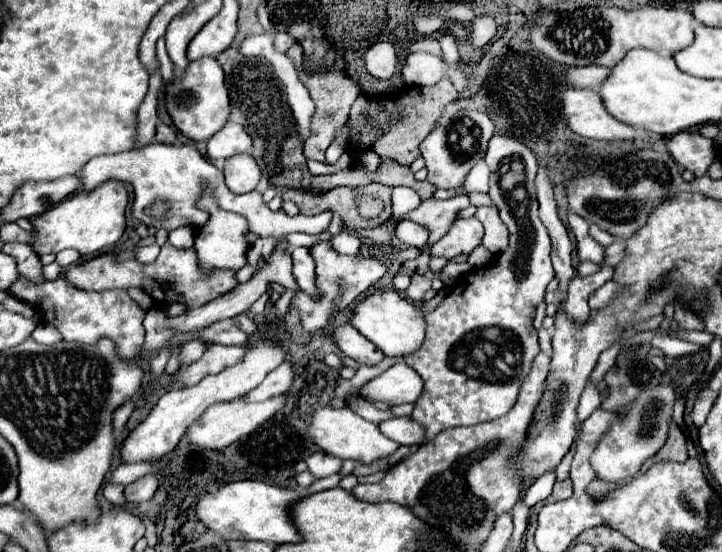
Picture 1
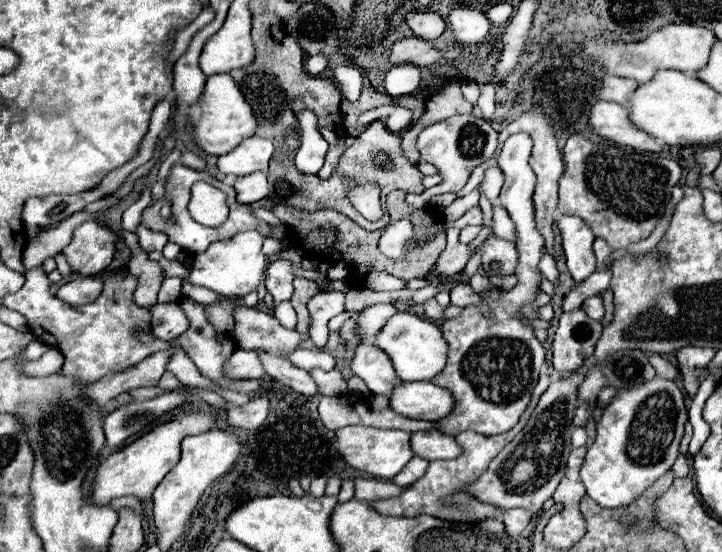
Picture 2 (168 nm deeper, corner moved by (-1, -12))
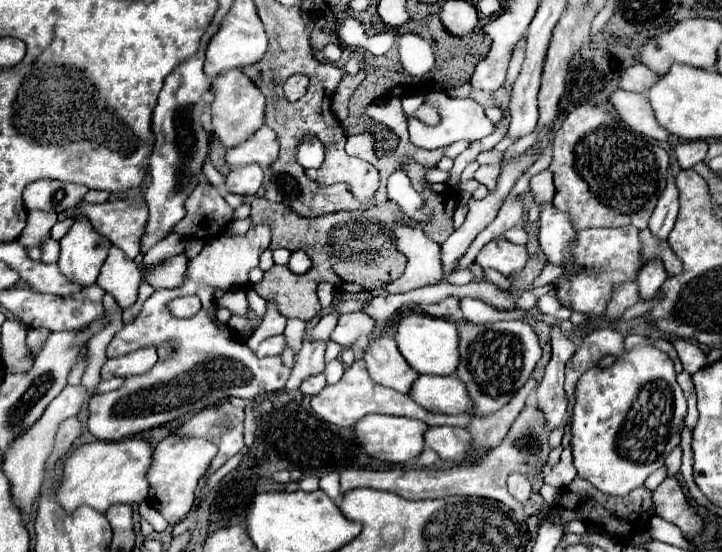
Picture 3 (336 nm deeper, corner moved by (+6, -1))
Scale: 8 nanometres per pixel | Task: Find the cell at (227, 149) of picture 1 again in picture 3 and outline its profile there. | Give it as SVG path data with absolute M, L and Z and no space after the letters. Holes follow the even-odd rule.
M260 127L252 137L226 151L226 163L230 167L246 163L258 163L262 167L268 167L276 161L276 157L278 157L278 139L270 127Z

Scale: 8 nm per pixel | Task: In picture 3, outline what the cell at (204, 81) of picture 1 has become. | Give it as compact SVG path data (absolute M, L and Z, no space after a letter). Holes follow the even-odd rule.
M230 69L230 71L214 77L212 91L214 91L214 101L210 105L212 133L218 137L218 141L226 149L246 141L246 137L250 137L254 131L258 131L262 127L262 123L264 123L264 97L262 97L260 89L240 69Z

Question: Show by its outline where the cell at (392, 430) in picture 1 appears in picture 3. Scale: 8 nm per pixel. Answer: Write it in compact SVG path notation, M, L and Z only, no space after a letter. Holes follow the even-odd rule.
M430 427L424 433L424 443L450 463L462 463L472 451L472 437L462 427Z

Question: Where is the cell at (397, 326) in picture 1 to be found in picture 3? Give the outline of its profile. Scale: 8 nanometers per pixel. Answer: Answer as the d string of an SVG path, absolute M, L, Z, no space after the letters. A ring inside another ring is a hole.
M402 313L392 327L392 337L408 361L408 365L418 373L430 375L452 375L458 365L458 329L454 321L440 317L430 317L424 313Z

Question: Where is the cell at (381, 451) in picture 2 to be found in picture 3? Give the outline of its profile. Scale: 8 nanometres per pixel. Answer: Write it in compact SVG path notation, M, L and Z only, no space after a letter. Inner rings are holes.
M366 415L362 417L354 427L354 433L360 441L360 445L364 447L364 451L370 457L386 457L380 461L388 461L388 463L406 463L414 457L420 455L420 451L424 449L424 431L428 429L426 423L418 421L418 419L406 419L406 417L388 417L388 415Z

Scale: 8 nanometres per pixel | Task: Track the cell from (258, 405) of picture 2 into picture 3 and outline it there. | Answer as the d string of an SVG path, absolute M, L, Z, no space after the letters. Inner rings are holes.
M224 401L196 413L184 423L182 429L178 429L178 433L206 437L218 445L218 455L214 457L206 475L214 473L244 447L244 417L244 409Z

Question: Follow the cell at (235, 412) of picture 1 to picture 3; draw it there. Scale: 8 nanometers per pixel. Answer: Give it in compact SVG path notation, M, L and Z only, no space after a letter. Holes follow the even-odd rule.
M172 433L156 445L154 465L150 467L150 473L148 473L148 483L150 483L148 503L152 503L152 507L170 525L180 523L192 509L194 499L196 499L194 491L196 491L198 479L206 473L216 453L218 453L218 447L212 441L202 439L202 437L192 437L192 435L180 435L180 433Z

